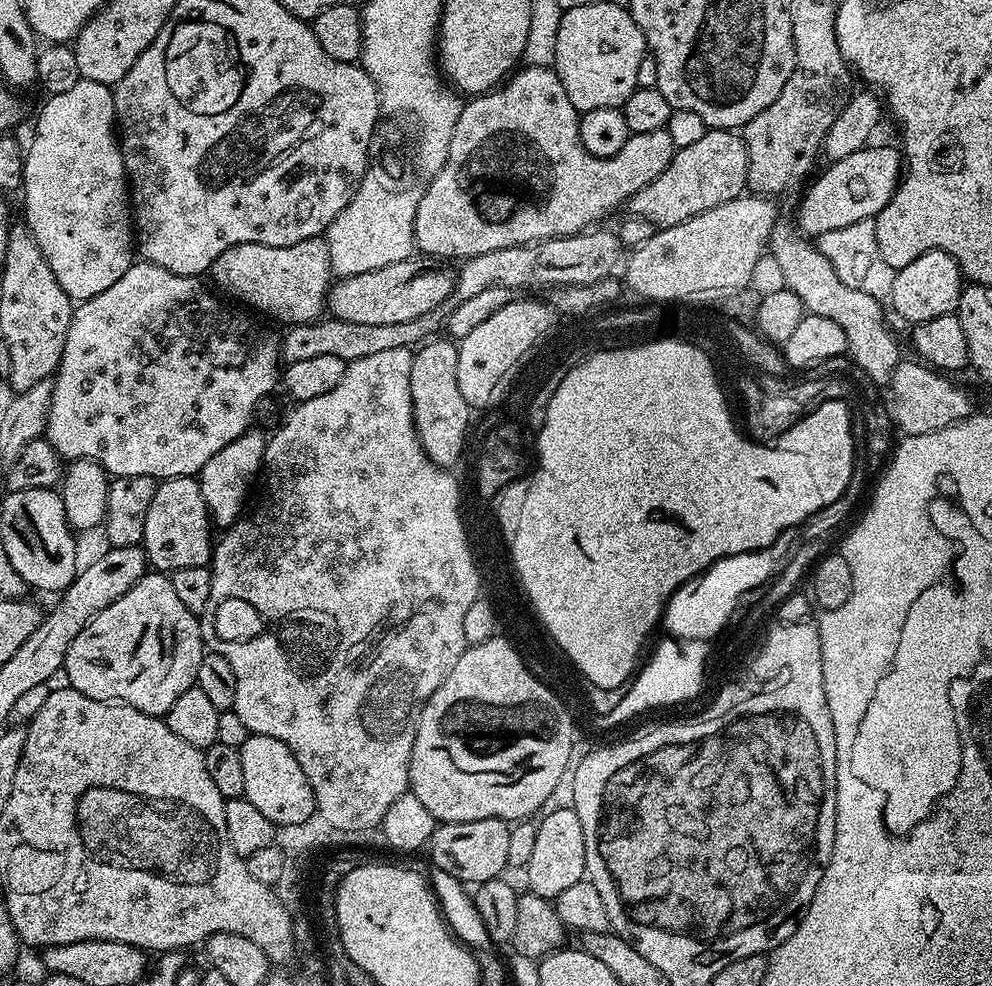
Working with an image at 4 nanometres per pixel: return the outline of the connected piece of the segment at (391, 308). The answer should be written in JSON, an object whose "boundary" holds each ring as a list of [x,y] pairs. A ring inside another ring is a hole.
{"boundary":[[[409,258],[402,262],[390,262],[390,266],[382,266],[378,270],[366,270],[366,274],[337,279],[328,289],[327,311],[342,322],[359,322],[365,326],[383,326],[393,322],[410,322],[410,318],[418,318],[419,315],[434,310],[442,301],[453,295],[453,273],[448,273],[444,268],[435,268],[432,265],[435,263],[429,262],[427,259],[416,259]]]}

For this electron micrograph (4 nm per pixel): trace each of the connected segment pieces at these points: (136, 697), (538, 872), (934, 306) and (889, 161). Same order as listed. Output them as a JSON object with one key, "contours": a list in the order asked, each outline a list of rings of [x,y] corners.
{"contours":[[[[152,570],[134,586],[130,586],[130,590],[126,590],[126,594],[122,594],[122,598],[118,598],[110,606],[106,606],[106,610],[102,610],[102,614],[98,614],[92,619],[82,630],[82,634],[78,634],[78,638],[74,638],[74,642],[70,642],[68,652],[64,655],[62,672],[63,675],[68,675],[67,683],[71,687],[77,688],[82,694],[86,694],[86,698],[129,704],[151,716],[163,717],[170,710],[170,706],[174,706],[174,702],[178,702],[178,697],[186,694],[186,690],[190,690],[195,685],[198,666],[202,662],[205,651],[206,645],[200,633],[197,613],[186,610],[186,606],[182,606],[182,601],[178,599],[178,593],[175,592],[171,579],[165,573]]],[[[553,807],[551,811],[545,811],[539,817],[536,824],[538,838],[534,841],[534,850],[530,854],[526,869],[527,891],[550,902],[555,901],[556,897],[562,894],[562,890],[574,886],[574,882],[583,880],[586,876],[586,838],[582,834],[582,822],[578,822],[575,808]]],[[[930,250],[918,258],[914,258],[914,262],[910,262],[910,266],[897,271],[890,303],[892,303],[893,310],[902,319],[909,320],[909,325],[915,326],[930,318],[953,315],[960,301],[961,287],[962,273],[958,262],[954,262],[954,258],[949,252]]],[[[884,144],[872,147],[859,148],[854,154],[846,154],[846,158],[831,161],[828,169],[803,189],[794,224],[805,237],[818,238],[853,222],[873,219],[890,202],[902,179],[902,152],[899,147],[887,148]]]]}

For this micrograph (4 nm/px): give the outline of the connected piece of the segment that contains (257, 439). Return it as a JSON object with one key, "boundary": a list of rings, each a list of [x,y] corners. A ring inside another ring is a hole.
{"boundary":[[[256,426],[249,427],[230,446],[218,450],[210,462],[198,474],[202,498],[206,498],[206,506],[212,517],[213,525],[223,530],[229,524],[235,524],[245,511],[244,499],[248,496],[248,487],[252,484],[252,476],[259,477],[264,463],[265,433],[260,433]]]}

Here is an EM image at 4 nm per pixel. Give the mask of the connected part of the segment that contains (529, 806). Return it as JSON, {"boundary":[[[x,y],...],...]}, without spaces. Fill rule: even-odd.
{"boundary":[[[487,640],[481,644],[465,647],[462,658],[458,658],[458,662],[454,662],[454,670],[450,670],[450,674],[446,674],[446,682],[442,682],[442,686],[438,686],[438,690],[434,690],[434,694],[430,694],[430,698],[418,718],[414,750],[410,754],[408,763],[409,789],[418,798],[418,802],[422,802],[422,806],[426,806],[426,810],[430,810],[430,814],[435,820],[446,824],[474,822],[478,818],[498,818],[515,822],[535,817],[545,807],[543,804],[547,805],[551,801],[558,777],[562,775],[566,761],[570,759],[574,739],[572,720],[568,717],[568,712],[564,709],[564,704],[558,696],[555,691],[544,692],[544,686],[536,684],[534,677],[528,676],[525,668],[520,668],[520,660],[516,660],[516,656],[512,656],[510,645],[495,644],[493,640]]]}

